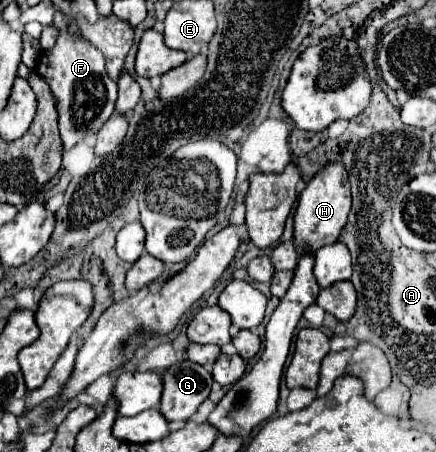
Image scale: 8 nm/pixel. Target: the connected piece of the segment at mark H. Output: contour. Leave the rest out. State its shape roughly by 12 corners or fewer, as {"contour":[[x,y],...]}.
{"contour":[[328,164],[300,192],[298,256],[334,244],[350,212],[348,174]]}

